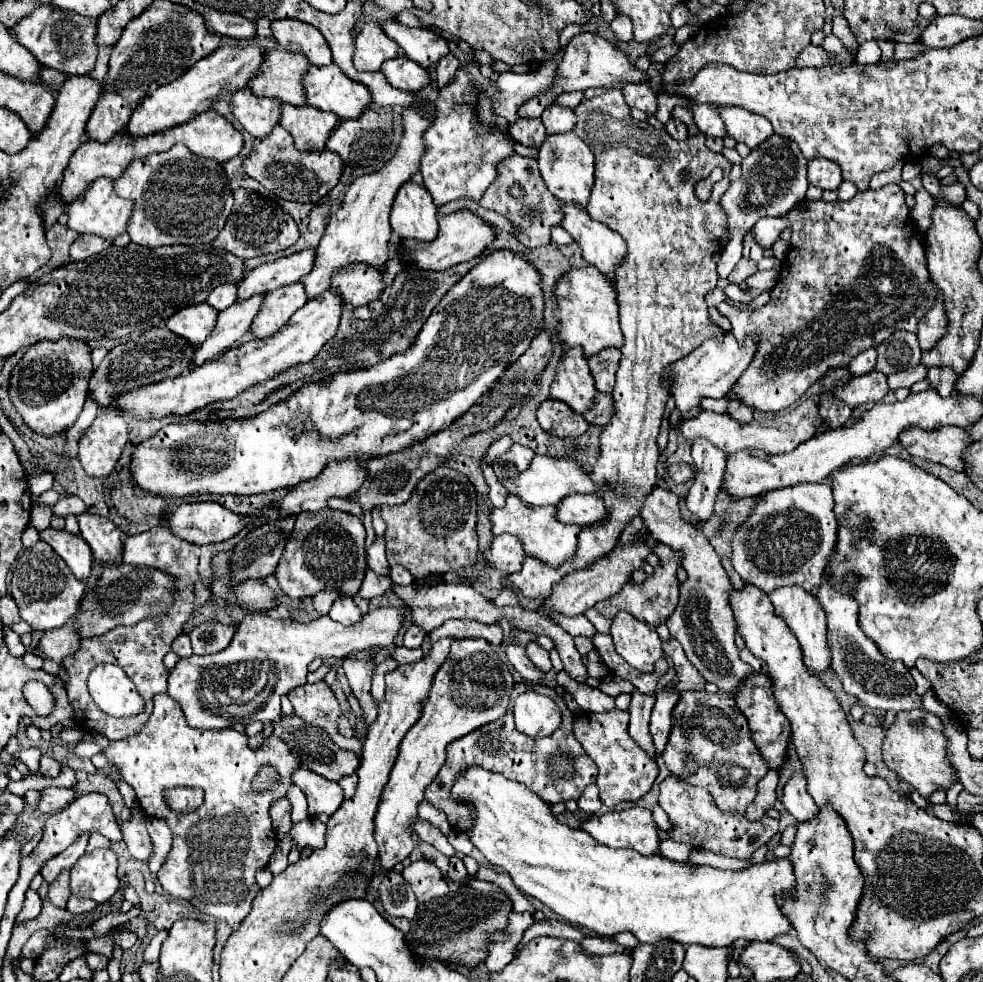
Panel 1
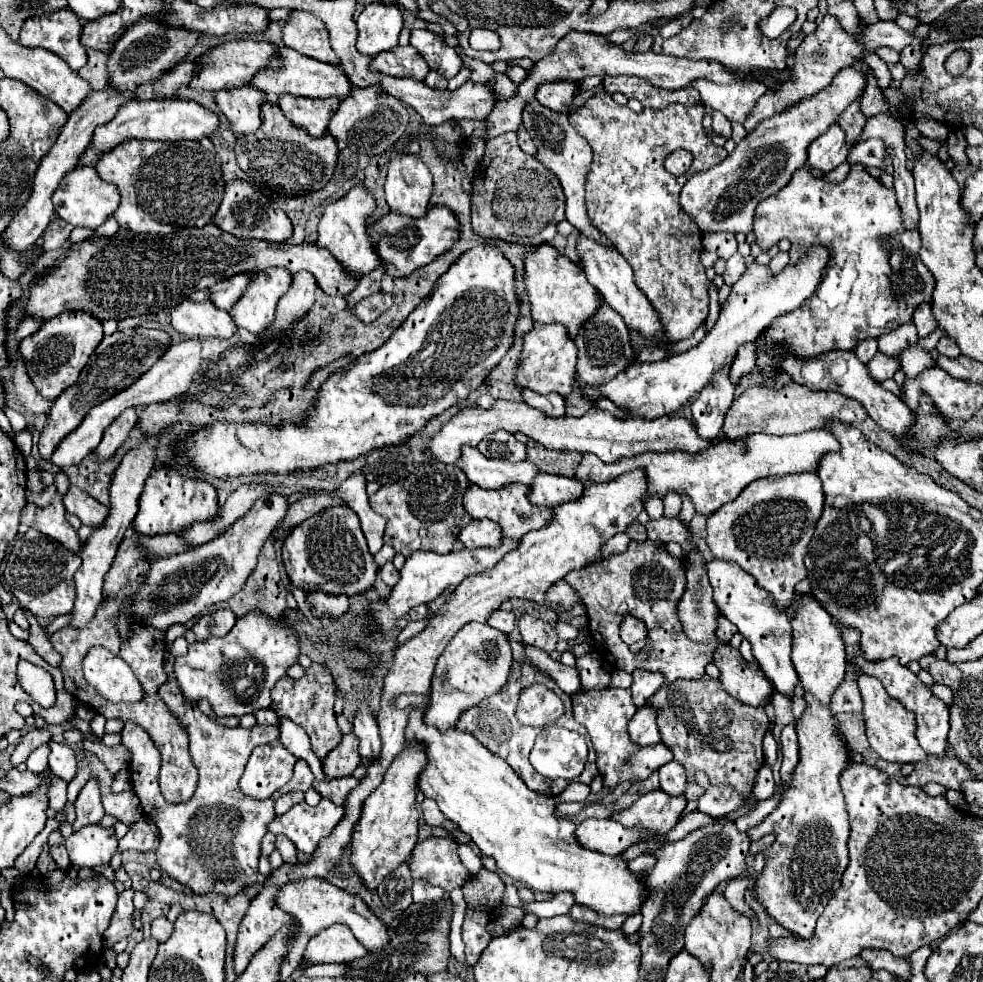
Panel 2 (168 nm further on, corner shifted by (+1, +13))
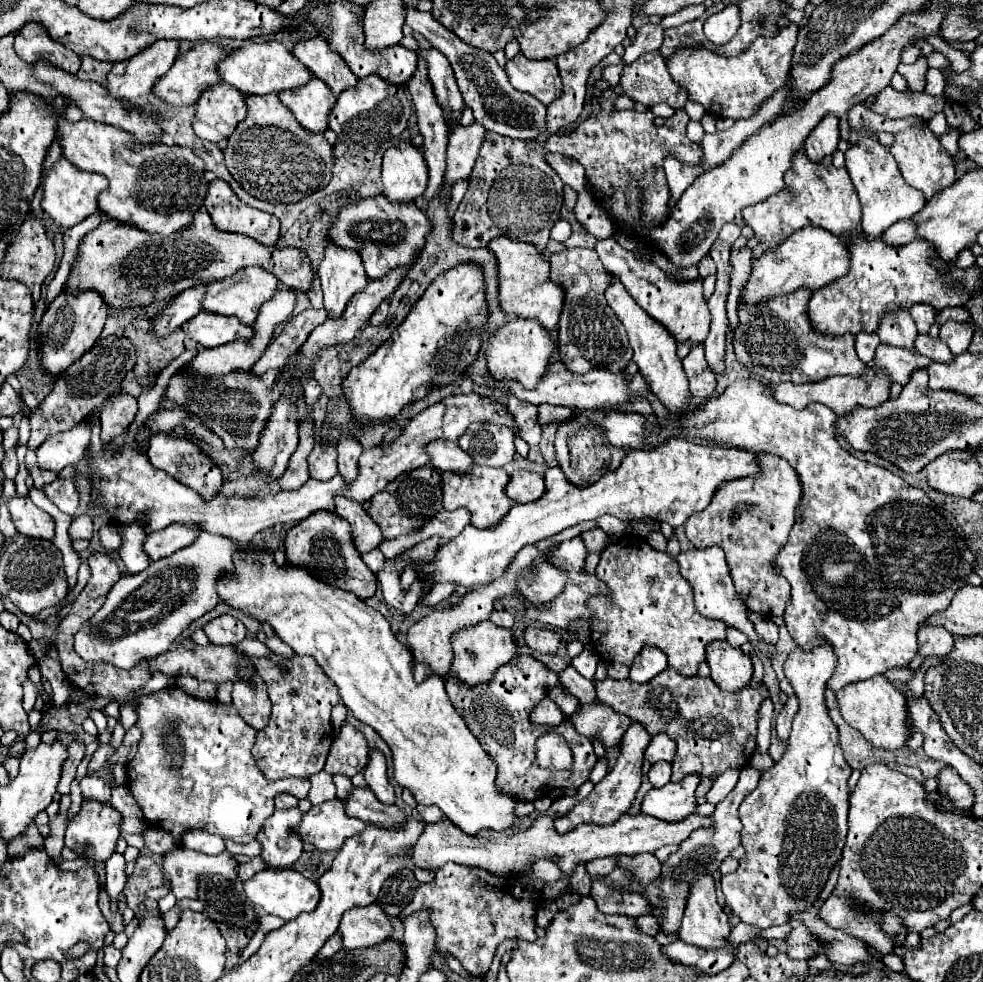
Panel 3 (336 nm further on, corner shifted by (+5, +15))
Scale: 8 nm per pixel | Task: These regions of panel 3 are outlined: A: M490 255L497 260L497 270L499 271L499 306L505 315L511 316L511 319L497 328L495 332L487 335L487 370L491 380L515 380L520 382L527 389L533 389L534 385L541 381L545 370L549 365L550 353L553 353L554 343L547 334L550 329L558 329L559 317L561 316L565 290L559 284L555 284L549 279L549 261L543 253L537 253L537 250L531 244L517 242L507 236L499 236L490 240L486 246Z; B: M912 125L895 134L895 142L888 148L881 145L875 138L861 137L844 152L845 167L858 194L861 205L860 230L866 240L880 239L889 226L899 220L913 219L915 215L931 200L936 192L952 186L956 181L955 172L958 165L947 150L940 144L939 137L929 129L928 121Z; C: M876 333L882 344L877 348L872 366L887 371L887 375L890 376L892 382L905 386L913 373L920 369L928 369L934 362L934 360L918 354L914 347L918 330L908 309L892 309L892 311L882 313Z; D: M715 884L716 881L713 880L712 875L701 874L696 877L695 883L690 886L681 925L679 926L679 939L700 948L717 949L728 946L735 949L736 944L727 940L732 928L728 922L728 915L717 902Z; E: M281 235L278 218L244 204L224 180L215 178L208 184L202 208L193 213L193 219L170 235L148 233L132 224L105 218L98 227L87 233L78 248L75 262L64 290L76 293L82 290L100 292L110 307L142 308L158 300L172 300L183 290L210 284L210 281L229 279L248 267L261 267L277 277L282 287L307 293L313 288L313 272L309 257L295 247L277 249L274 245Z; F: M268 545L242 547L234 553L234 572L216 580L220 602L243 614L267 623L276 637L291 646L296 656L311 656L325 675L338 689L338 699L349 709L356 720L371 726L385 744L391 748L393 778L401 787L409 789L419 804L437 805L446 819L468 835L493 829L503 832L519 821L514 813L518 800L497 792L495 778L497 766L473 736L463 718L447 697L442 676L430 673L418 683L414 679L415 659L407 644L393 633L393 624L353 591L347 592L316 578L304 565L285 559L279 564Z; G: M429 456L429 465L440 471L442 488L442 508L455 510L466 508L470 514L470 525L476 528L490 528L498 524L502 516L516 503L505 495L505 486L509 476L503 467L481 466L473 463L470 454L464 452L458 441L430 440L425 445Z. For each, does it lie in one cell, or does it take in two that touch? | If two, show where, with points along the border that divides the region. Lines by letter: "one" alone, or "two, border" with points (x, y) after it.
A: two, border (511, 317), (534, 319), (547, 331)
B: two, border (888, 148), (900, 174), (922, 193), (925, 201)
C: two, border (882, 344), (887, 343), (889, 345), (907, 347), (915, 351)
D: one
E: two, border (203, 206), (212, 222), (218, 228), (248, 235), (258, 243), (273, 247)
F: one
G: two, border (474, 463), (464, 472), (459, 470), (440, 471)

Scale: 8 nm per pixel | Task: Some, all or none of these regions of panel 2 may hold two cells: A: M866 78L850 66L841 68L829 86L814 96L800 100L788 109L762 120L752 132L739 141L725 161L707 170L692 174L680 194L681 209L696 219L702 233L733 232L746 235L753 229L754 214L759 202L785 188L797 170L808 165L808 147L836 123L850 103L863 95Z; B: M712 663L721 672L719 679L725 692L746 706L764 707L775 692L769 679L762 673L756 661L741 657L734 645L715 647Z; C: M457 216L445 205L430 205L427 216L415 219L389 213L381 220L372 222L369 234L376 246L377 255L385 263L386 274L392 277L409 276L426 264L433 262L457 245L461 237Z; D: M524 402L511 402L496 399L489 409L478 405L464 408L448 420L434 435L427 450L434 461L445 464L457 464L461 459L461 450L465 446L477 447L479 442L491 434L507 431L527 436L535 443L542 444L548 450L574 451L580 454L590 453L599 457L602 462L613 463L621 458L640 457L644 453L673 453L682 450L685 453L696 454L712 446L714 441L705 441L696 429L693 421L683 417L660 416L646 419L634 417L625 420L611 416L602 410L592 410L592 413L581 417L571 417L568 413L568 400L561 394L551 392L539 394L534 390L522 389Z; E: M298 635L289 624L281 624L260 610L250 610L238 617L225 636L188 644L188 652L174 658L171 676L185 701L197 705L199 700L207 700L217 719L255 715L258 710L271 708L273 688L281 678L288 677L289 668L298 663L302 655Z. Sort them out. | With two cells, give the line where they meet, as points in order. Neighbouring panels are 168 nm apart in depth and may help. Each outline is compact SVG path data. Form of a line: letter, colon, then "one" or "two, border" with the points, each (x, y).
A: one
B: one
C: one
D: two, border (523, 402), (548, 414), (555, 416), (566, 415)
E: one

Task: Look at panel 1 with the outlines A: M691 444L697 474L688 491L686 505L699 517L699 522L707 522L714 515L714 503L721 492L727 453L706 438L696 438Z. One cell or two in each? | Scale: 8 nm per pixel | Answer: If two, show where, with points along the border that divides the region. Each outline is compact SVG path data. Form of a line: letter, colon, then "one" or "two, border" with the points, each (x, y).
A: one

